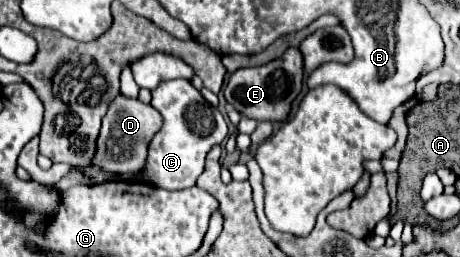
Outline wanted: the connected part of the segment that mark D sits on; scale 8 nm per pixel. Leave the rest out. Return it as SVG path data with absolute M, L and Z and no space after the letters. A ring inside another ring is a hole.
M118 95L110 103L108 113L102 119L102 131L98 137L98 151L96 151L96 161L94 161L96 167L86 169L86 173L96 183L102 183L104 177L98 169L114 171L118 175L140 171L148 157L148 143L152 141L152 135L156 135L156 131L160 131L160 127L162 127L162 115L152 105L146 105L140 99L130 99L130 97Z

